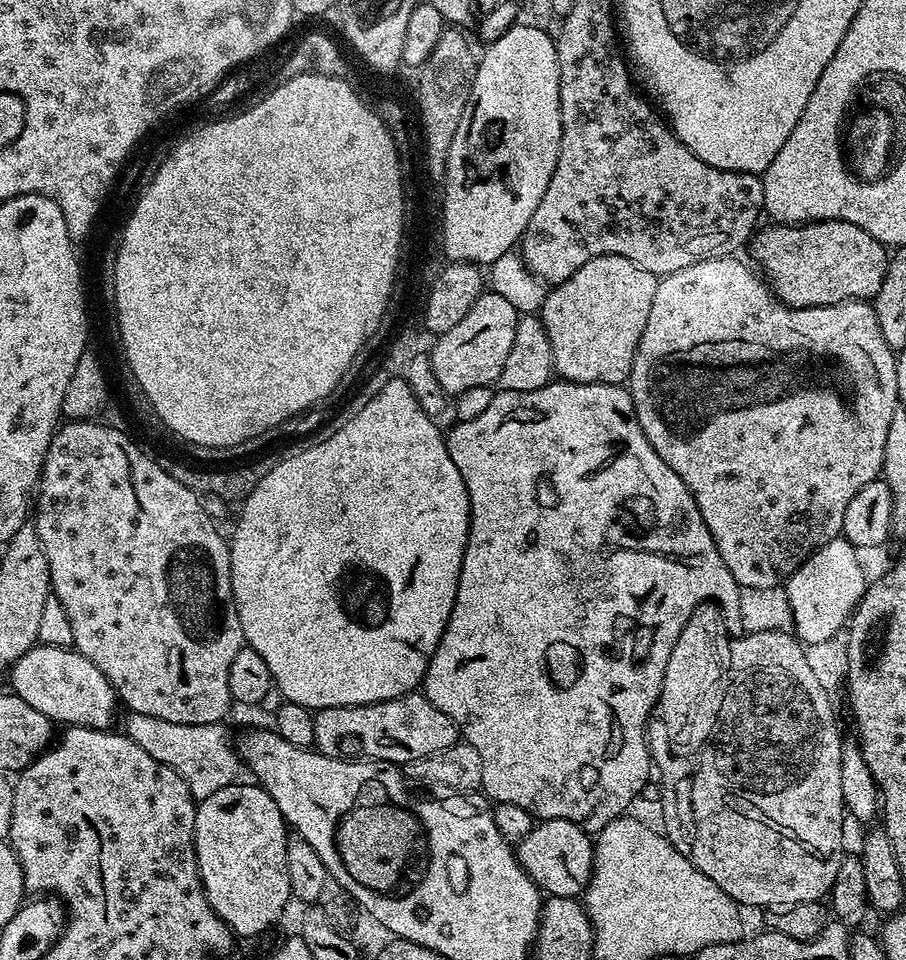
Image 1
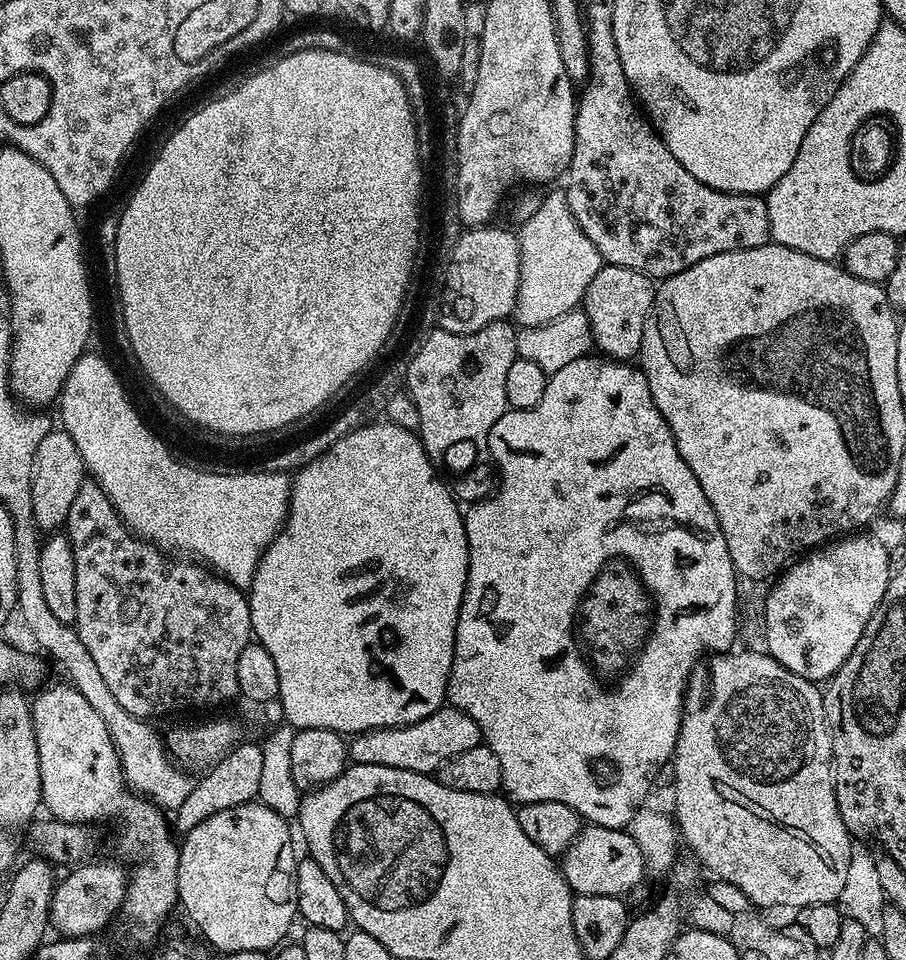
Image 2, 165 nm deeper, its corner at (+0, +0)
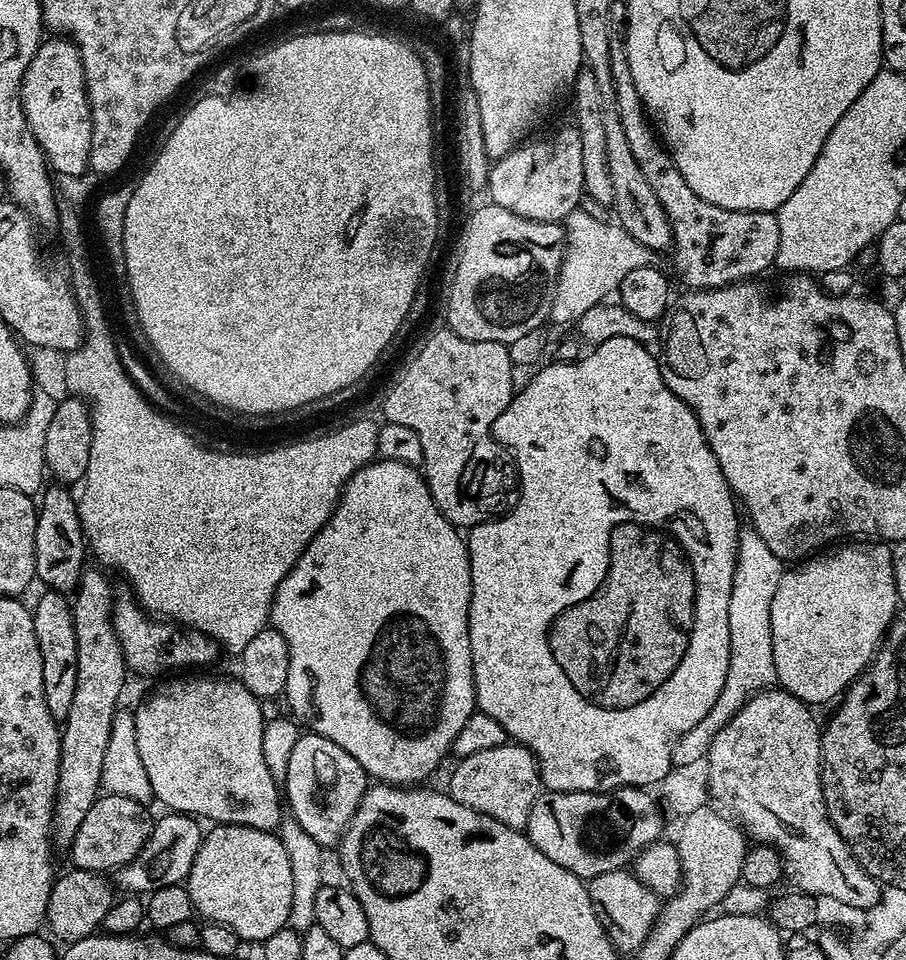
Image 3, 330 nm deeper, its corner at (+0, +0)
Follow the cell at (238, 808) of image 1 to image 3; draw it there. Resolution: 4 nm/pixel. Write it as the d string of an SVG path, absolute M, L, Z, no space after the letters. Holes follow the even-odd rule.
M216 824L209 827L200 841L200 849L194 858L194 866L190 866L190 874L186 881L189 898L193 909L205 917L205 921L221 924L234 932L239 939L263 942L276 931L280 931L288 923L291 912L291 894L294 879L290 870L290 859L275 831L263 832L250 826L237 824Z

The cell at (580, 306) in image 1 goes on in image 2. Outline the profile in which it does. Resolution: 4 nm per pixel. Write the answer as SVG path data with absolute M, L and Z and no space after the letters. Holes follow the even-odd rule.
M604 264L598 270L584 294L582 310L588 316L592 327L595 347L601 348L599 351L605 357L628 362L639 353L646 318L650 314L650 306L655 296L653 281L638 270L613 264Z

